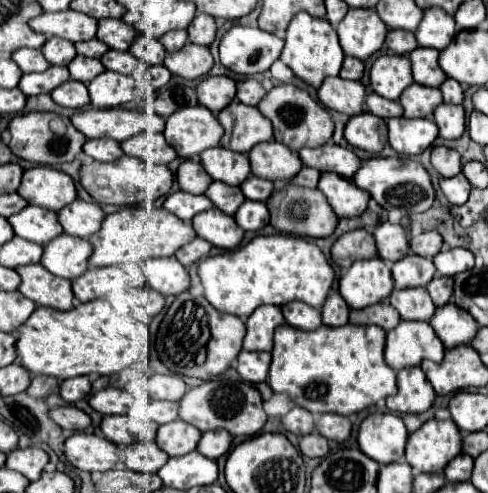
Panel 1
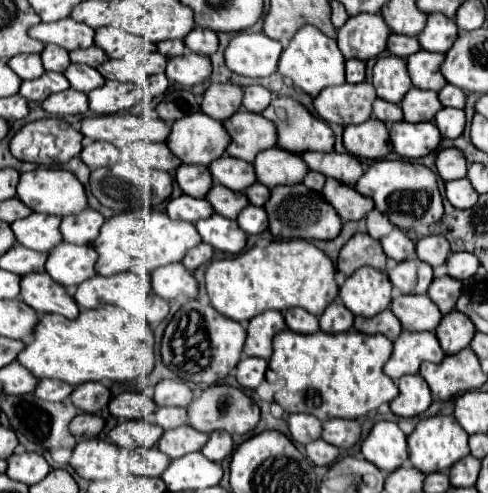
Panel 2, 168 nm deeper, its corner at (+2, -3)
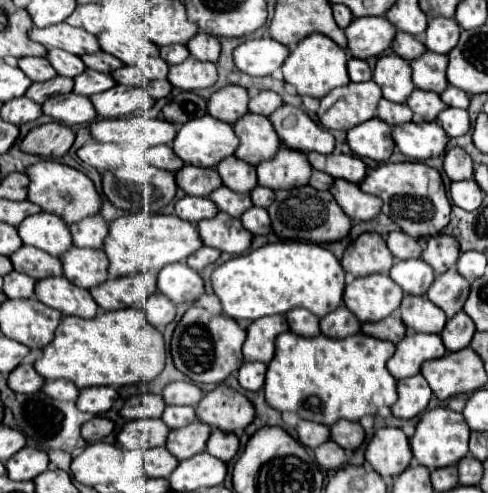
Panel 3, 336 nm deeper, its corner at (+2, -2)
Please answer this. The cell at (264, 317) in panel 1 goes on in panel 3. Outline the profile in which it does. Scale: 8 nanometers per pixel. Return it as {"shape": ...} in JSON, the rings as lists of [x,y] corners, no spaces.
{"shape":[[[264,316],[250,324],[248,338],[242,346],[246,362],[264,362],[268,364],[274,356],[274,340],[280,332],[288,330],[284,316]]]}

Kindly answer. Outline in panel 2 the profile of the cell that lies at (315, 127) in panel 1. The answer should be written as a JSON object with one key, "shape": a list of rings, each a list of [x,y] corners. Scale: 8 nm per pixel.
{"shape":[[[274,97],[262,115],[276,125],[276,145],[280,149],[290,153],[328,153],[334,149],[334,133],[328,123],[312,117],[310,111],[292,97]]]}

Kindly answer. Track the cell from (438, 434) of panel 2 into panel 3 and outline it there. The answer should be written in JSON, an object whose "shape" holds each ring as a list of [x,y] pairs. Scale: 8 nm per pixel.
{"shape":[[[438,406],[434,410],[424,412],[424,416],[416,426],[416,434],[410,438],[410,446],[418,464],[436,470],[462,460],[468,454],[468,440],[470,440],[470,428],[468,424],[464,424],[464,416],[450,408]]]}

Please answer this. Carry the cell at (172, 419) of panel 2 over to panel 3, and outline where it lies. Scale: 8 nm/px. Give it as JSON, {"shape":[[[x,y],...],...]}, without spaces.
{"shape":[[[166,406],[162,420],[168,428],[182,428],[192,424],[196,420],[196,414],[192,406]]]}

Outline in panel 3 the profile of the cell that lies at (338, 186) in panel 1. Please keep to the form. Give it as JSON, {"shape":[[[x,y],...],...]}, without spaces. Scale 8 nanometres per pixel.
{"shape":[[[334,180],[330,192],[340,204],[340,208],[344,208],[346,216],[350,216],[352,220],[364,222],[380,214],[380,198],[362,192],[356,184],[348,180]]]}

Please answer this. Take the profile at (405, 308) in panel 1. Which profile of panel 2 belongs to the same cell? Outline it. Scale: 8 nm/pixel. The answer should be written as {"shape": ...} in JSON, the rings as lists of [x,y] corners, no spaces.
{"shape":[[[396,295],[390,303],[390,311],[400,319],[406,331],[434,331],[442,319],[442,313],[432,305],[428,295]]]}

